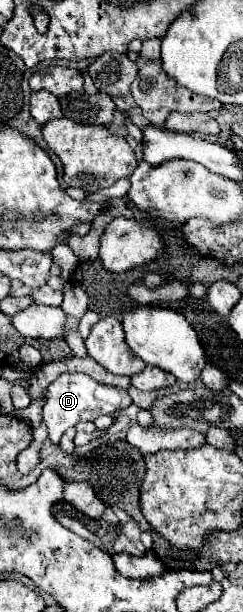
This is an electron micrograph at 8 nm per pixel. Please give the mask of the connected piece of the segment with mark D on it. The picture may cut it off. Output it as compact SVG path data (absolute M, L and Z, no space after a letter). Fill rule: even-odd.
M62 373L56 381L50 383L48 393L46 393L46 403L44 403L44 423L50 433L50 441L58 443L62 433L70 427L74 427L80 421L94 421L100 415L112 415L114 411L126 409L132 403L128 391L112 387L112 385L102 385L88 377L86 373ZM70 377L80 377L76 381L70 381Z

